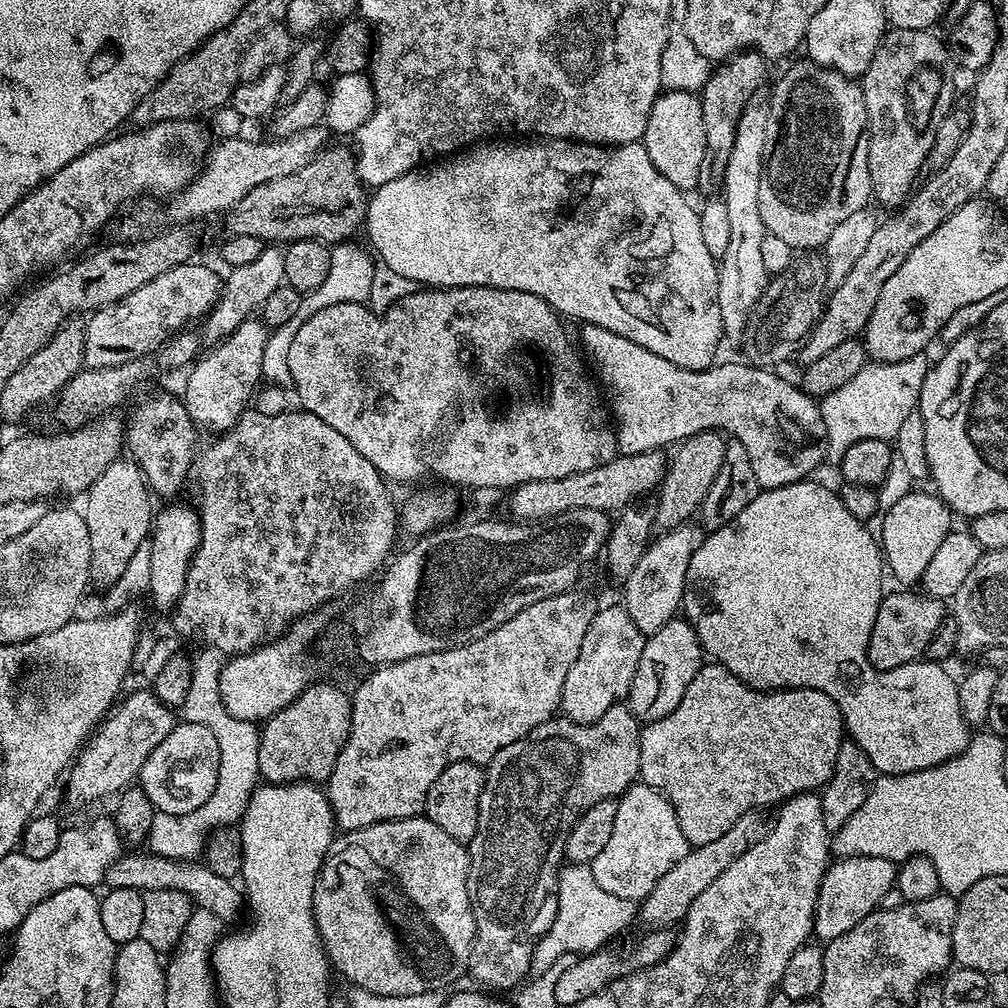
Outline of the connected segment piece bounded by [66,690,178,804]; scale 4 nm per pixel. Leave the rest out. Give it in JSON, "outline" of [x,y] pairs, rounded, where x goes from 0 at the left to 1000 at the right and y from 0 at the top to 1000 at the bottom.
{"outline":[[[154,686],[131,687],[125,690],[98,719],[86,740],[70,759],[65,770],[69,797],[91,798],[102,790],[114,791],[122,786],[138,771],[145,752],[149,752],[161,732],[165,732],[165,728],[169,728],[169,724],[175,721],[177,710],[171,707],[174,705]]]}

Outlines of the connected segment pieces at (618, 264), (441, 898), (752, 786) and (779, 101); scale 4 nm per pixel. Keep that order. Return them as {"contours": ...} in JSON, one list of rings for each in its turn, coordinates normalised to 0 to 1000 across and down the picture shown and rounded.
{"contours":[[[[540,137],[540,138],[537,138],[537,139],[536,139],[536,140],[535,140],[535,141],[532,141],[532,142],[536,142],[536,143],[496,143],[496,142],[500,142],[500,141],[476,141],[476,142],[473,142],[473,143],[472,143],[472,144],[471,144],[471,145],[465,145],[465,146],[463,146],[463,147],[461,147],[461,148],[459,148],[459,149],[457,149],[457,150],[455,150],[455,151],[453,151],[453,152],[451,152],[451,153],[448,153],[448,154],[445,154],[445,155],[444,155],[444,156],[443,156],[443,157],[440,157],[440,158],[438,158],[438,159],[437,159],[437,160],[436,160],[436,161],[433,161],[433,162],[430,162],[430,163],[429,163],[429,164],[428,164],[428,165],[418,165],[418,166],[416,166],[416,167],[414,167],[414,168],[412,168],[412,169],[410,169],[410,170],[408,170],[408,171],[404,171],[404,172],[403,172],[403,173],[399,173],[399,174],[398,174],[398,175],[396,175],[396,176],[395,176],[395,177],[391,177],[391,178],[390,178],[390,179],[388,179],[388,180],[387,180],[387,181],[383,181],[383,182],[382,182],[382,183],[381,183],[381,184],[379,184],[379,186],[377,186],[377,187],[375,187],[375,188],[372,188],[372,189],[370,189],[370,190],[369,190],[369,191],[368,191],[368,194],[367,194],[367,197],[366,197],[366,198],[365,198],[365,199],[364,199],[364,202],[363,202],[363,207],[364,207],[364,215],[363,215],[363,228],[364,228],[364,226],[365,226],[365,238],[366,238],[366,240],[367,240],[367,241],[369,241],[369,242],[370,242],[370,244],[371,244],[371,245],[373,245],[373,250],[374,250],[374,252],[375,252],[375,253],[377,253],[377,255],[375,255],[375,258],[376,258],[376,261],[379,261],[379,262],[382,262],[382,263],[383,263],[383,264],[387,264],[387,267],[388,267],[388,268],[391,268],[391,269],[392,269],[392,270],[394,270],[394,271],[395,271],[395,272],[399,272],[399,274],[401,274],[401,275],[402,275],[402,276],[405,276],[405,277],[409,277],[409,278],[411,278],[411,279],[413,279],[413,280],[414,280],[414,281],[415,281],[415,282],[416,282],[416,283],[419,283],[419,284],[428,284],[428,285],[430,285],[430,286],[457,286],[457,285],[458,285],[458,284],[482,284],[482,283],[483,283],[483,282],[485,282],[485,284],[486,284],[486,285],[487,285],[487,286],[513,286],[513,287],[514,287],[514,288],[518,288],[518,289],[519,289],[519,290],[525,290],[525,291],[526,291],[526,292],[534,292],[534,293],[535,293],[535,294],[536,294],[536,295],[538,295],[538,297],[540,297],[540,299],[541,299],[541,300],[543,300],[543,302],[544,302],[544,303],[546,303],[546,305],[548,305],[548,306],[551,306],[551,307],[552,307],[552,309],[553,309],[553,311],[555,311],[555,313],[556,313],[556,313],[557,313],[557,314],[560,314],[560,315],[563,315],[563,313],[568,313],[568,315],[569,315],[569,316],[571,316],[571,317],[575,317],[575,318],[574,318],[574,319],[578,319],[578,320],[579,320],[579,321],[592,321],[592,322],[593,322],[593,323],[597,323],[597,324],[598,324],[598,325],[600,325],[600,326],[601,326],[601,327],[605,327],[605,328],[606,328],[606,329],[608,329],[608,330],[609,330],[609,331],[617,331],[617,335],[625,335],[625,339],[629,339],[629,340],[630,340],[630,341],[632,341],[632,342],[633,342],[633,343],[641,343],[641,347],[645,347],[645,351],[653,351],[653,355],[661,355],[661,356],[662,356],[662,357],[664,357],[664,358],[665,358],[665,359],[669,359],[669,363],[677,363],[677,364],[678,364],[678,365],[684,365],[684,366],[685,366],[685,367],[688,367],[688,368],[689,368],[689,369],[695,369],[695,368],[696,368],[696,367],[697,367],[697,366],[698,366],[698,365],[705,365],[705,364],[706,364],[706,362],[707,362],[707,360],[708,360],[708,358],[709,358],[709,357],[710,357],[710,356],[711,356],[711,353],[710,353],[710,348],[712,348],[712,347],[713,347],[713,345],[714,345],[714,336],[716,336],[716,335],[718,335],[718,336],[719,336],[719,333],[720,333],[720,330],[719,330],[719,327],[718,327],[718,320],[717,320],[717,319],[716,319],[716,308],[712,308],[712,258],[711,258],[711,255],[708,255],[708,254],[706,254],[706,253],[705,253],[705,252],[704,252],[704,248],[700,248],[700,239],[698,239],[698,238],[697,238],[697,236],[696,236],[696,224],[695,224],[695,223],[694,223],[694,211],[693,211],[693,209],[691,209],[691,207],[690,207],[690,206],[689,206],[689,205],[688,205],[688,206],[688,206],[688,207],[687,207],[687,202],[686,202],[686,200],[685,200],[685,199],[683,199],[683,198],[682,198],[682,196],[681,196],[681,195],[679,195],[679,194],[682,194],[682,193],[680,193],[680,191],[679,191],[679,190],[678,190],[678,189],[676,189],[676,188],[673,188],[673,187],[671,187],[671,186],[670,186],[670,185],[669,185],[669,181],[664,181],[664,180],[663,180],[663,178],[662,178],[662,177],[657,177],[657,173],[653,173],[653,169],[649,169],[649,161],[645,161],[645,153],[641,153],[641,149],[640,149],[640,148],[639,148],[639,144],[638,144],[638,142],[635,142],[635,141],[632,141],[632,142],[629,142],[629,143],[612,143],[612,144],[610,144],[610,145],[600,145],[600,144],[598,144],[598,143],[577,143],[577,142],[575,142],[575,140],[574,140],[574,139],[564,139],[564,138],[563,138],[563,137]]],[[[424,809],[408,810],[398,813],[375,815],[371,819],[363,819],[359,823],[342,825],[330,832],[328,844],[321,851],[321,858],[313,868],[312,875],[312,891],[310,892],[310,909],[313,913],[313,922],[317,934],[321,936],[321,943],[325,946],[328,959],[346,972],[346,977],[363,982],[369,988],[402,988],[403,986],[436,985],[437,980],[448,976],[464,963],[464,951],[468,936],[472,930],[472,916],[466,895],[464,882],[464,842],[455,837],[438,819],[431,819]]],[[[702,657],[694,667],[681,681],[681,688],[677,688],[677,696],[669,700],[661,712],[653,712],[647,718],[639,718],[635,728],[635,769],[634,773],[647,782],[652,782],[665,796],[669,808],[673,812],[673,819],[677,819],[677,827],[681,827],[684,838],[700,839],[700,835],[708,835],[736,812],[736,808],[758,804],[761,798],[773,799],[785,790],[794,790],[798,786],[810,786],[816,783],[817,777],[823,772],[823,768],[829,759],[833,738],[839,733],[837,713],[833,707],[833,701],[823,692],[823,688],[816,683],[775,683],[773,685],[755,685],[737,679],[724,665],[720,665],[712,658]]],[[[795,58],[791,63],[784,64],[775,73],[774,80],[766,87],[766,96],[761,96],[760,102],[762,104],[762,120],[760,121],[758,168],[752,185],[752,208],[756,211],[758,229],[768,236],[776,236],[776,240],[780,240],[780,244],[784,244],[787,248],[794,248],[794,246],[813,247],[819,240],[819,236],[823,236],[823,232],[827,232],[828,226],[834,220],[839,220],[839,216],[843,216],[843,212],[861,206],[863,202],[861,198],[866,197],[861,153],[860,150],[855,149],[861,129],[861,114],[859,113],[856,86],[844,75],[836,75],[825,67],[817,67],[814,63],[808,63],[801,58]]]]}

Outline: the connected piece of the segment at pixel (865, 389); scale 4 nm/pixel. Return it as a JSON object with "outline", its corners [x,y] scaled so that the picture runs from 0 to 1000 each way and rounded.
{"outline":[[[912,349],[895,359],[858,360],[857,365],[851,367],[851,371],[847,371],[847,375],[843,375],[843,379],[831,383],[831,387],[827,387],[827,391],[818,393],[813,398],[815,419],[819,423],[819,448],[822,453],[837,452],[839,446],[843,446],[843,442],[847,442],[847,438],[855,438],[856,437],[888,438],[891,426],[895,424],[895,419],[899,419],[899,415],[903,415],[903,411],[910,408],[915,379],[923,364],[923,357],[920,357],[919,354],[917,349]]]}

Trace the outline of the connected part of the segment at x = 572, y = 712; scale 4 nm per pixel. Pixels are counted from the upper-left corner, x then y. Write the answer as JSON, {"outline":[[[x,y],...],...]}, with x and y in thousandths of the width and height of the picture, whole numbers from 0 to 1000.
{"outline":[[[618,601],[596,602],[589,617],[585,617],[585,625],[581,625],[581,633],[577,633],[577,645],[573,653],[569,653],[565,669],[562,669],[555,705],[574,718],[587,718],[597,712],[605,700],[616,697],[629,677],[629,665],[633,665],[640,634]]]}

